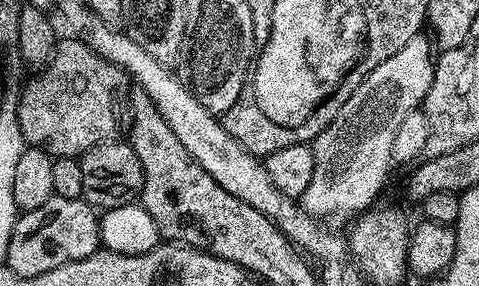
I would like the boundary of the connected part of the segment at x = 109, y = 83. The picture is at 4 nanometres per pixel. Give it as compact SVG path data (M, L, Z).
M77 36L59 40L54 60L41 70L39 77L34 77L25 86L21 86L16 98L18 102L18 122L22 131L22 140L27 146L42 149L51 157L81 158L101 141L108 141L119 136L118 124L128 105L128 90L132 82L120 67L104 59L96 51L88 48L86 42Z

